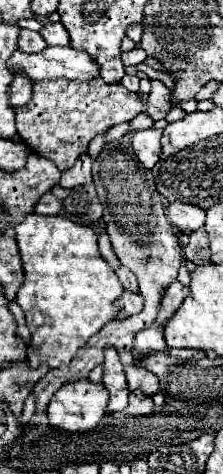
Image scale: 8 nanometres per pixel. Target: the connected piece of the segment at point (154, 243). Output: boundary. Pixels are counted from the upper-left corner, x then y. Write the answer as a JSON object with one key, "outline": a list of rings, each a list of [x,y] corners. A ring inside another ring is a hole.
{"outline":[[[138,114],[132,122],[128,132],[114,142],[112,150],[110,144],[102,150],[102,160],[94,160],[92,162],[92,178],[94,178],[94,186],[98,192],[98,198],[102,202],[104,210],[104,222],[106,222],[106,232],[112,240],[114,252],[118,254],[120,262],[132,270],[138,278],[138,286],[140,292],[144,296],[144,308],[140,314],[130,316],[126,320],[122,320],[120,324],[108,322],[98,334],[94,334],[76,354],[76,358],[66,364],[60,366],[56,370],[50,370],[36,386],[34,386],[34,396],[36,396],[36,414],[32,416],[32,420],[28,422],[28,428],[24,428],[22,434],[22,444],[30,444],[34,442],[50,424],[48,424],[48,416],[46,416],[46,408],[50,402],[50,396],[67,381],[74,380],[78,376],[88,374],[94,366],[101,365],[104,361],[103,351],[106,346],[114,346],[118,352],[130,352],[132,350],[132,342],[134,342],[134,334],[140,332],[142,328],[150,326],[154,322],[154,316],[158,314],[158,304],[162,300],[162,288],[166,288],[166,284],[170,284],[170,280],[176,280],[178,268],[184,262],[184,252],[180,248],[178,236],[174,234],[174,228],[168,224],[166,220],[166,206],[164,200],[158,196],[156,188],[154,188],[154,178],[152,172],[146,168],[126,168],[126,156],[132,156],[132,144],[128,140],[130,132],[138,132],[144,128],[152,128],[154,120],[148,114]]]}

